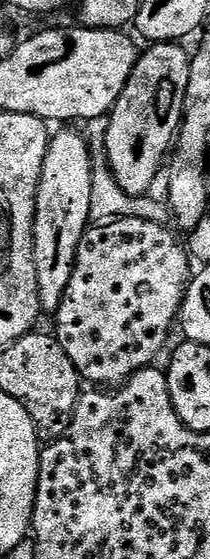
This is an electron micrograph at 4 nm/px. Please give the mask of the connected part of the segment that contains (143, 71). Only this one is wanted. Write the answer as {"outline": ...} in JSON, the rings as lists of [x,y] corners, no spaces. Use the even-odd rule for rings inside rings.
{"outline":[[[178,42],[151,43],[147,47],[150,49],[139,55],[120,98],[108,113],[110,125],[107,134],[107,156],[110,159],[110,169],[114,173],[116,182],[129,195],[141,196],[151,191],[150,187],[158,176],[158,167],[161,164],[163,167],[164,157],[171,151],[178,135],[178,126],[182,123],[182,97],[188,90],[192,59],[191,53],[185,52],[182,47],[183,45]]]}

